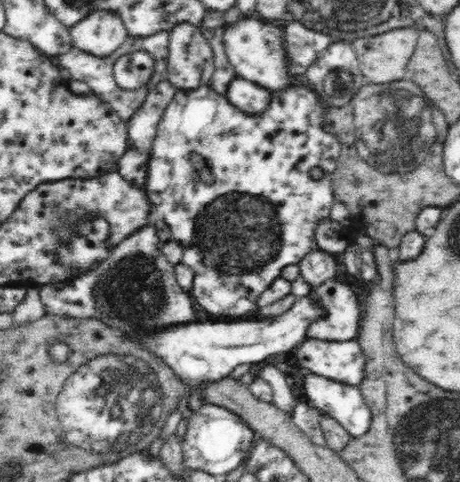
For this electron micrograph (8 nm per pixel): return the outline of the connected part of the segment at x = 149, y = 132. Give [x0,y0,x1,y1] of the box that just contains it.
[118,79,176,190]

